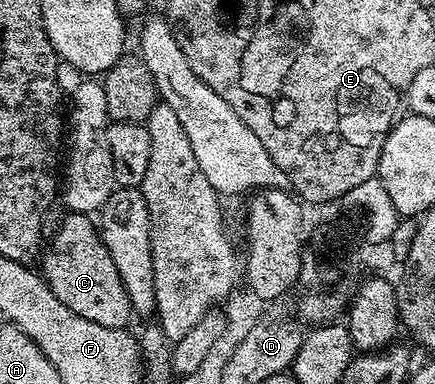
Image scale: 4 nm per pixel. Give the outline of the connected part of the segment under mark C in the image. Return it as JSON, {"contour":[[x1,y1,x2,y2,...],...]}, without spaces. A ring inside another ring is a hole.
{"contour":[[69,211,65,216,60,229,52,236,52,248,45,247,42,252,45,282,54,290,58,302,70,306,74,314,82,314,82,318,90,318,90,322,98,322,98,326,128,328,128,319,134,316,130,298,110,251,103,244,99,227,88,214]]}

